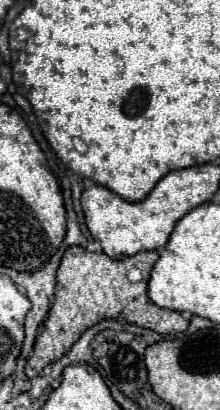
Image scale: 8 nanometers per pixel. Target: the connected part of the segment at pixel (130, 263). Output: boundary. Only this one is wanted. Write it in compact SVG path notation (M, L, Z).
M79 246L67 248L61 266L57 270L57 290L55 290L53 306L45 320L43 332L35 340L33 356L27 360L25 374L29 378L39 376L45 366L53 364L63 354L67 354L87 328L95 326L99 320L105 318L117 320L121 316L131 324L155 330L159 334L185 332L189 320L183 314L175 310L159 308L147 296L149 274L157 258L159 252L139 252L125 260L111 260L107 254L93 254Z

